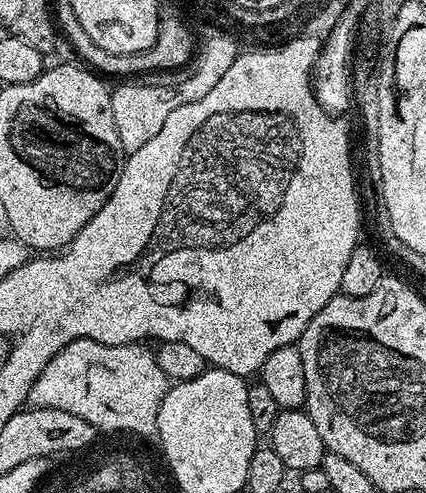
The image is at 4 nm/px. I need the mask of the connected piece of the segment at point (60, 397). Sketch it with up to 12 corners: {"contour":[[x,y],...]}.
{"contour":[[144,342],[66,345],[33,408],[153,435],[170,382]]}

